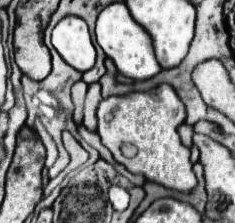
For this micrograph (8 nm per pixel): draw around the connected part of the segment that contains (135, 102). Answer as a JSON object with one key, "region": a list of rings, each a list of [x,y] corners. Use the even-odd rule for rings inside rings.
{"region":[[[160,85],[146,93],[130,93],[122,97],[108,97],[98,107],[98,135],[114,155],[114,159],[124,165],[130,173],[140,173],[148,181],[176,189],[180,193],[190,193],[196,187],[196,175],[190,163],[190,149],[182,145],[178,135],[178,125],[186,119],[186,107],[178,99],[170,85]],[[132,143],[138,153],[134,159],[124,157],[120,147]]]}

